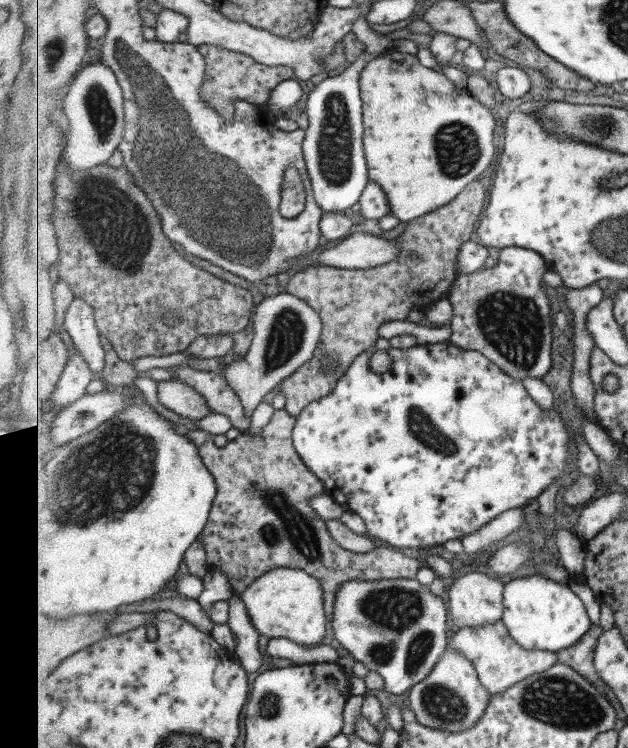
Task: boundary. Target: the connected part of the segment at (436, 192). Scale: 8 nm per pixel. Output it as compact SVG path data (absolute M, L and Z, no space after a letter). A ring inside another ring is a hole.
M397 52L373 59L361 71L359 87L369 178L384 188L392 206L392 214L401 221L409 223L448 205L495 160L493 134L497 120L491 110L473 98L469 88L459 86L445 74L423 66L417 54L409 53L409 62L399 62Z

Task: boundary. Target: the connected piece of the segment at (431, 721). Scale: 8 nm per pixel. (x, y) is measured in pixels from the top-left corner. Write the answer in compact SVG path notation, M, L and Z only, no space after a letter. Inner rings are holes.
M449 647L430 676L410 691L409 707L415 711L418 721L427 728L461 732L474 728L482 720L492 697L487 687L483 686L478 670L471 660L461 655L457 649Z

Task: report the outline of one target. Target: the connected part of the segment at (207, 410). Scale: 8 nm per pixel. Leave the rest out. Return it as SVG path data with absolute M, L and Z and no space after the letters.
M180 379L158 382L158 402L182 417L201 420L213 413L207 399L190 384Z

